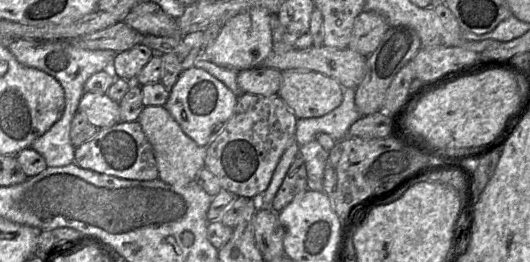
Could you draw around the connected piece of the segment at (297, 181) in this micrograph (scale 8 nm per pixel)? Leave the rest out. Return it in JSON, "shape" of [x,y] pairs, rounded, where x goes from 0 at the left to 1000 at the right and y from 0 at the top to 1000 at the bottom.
{"shape":[[[562,580],[517,752],[513,802],[526,813],[577,725],[581,725],[577,634]]]}

